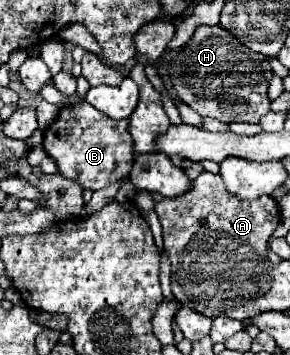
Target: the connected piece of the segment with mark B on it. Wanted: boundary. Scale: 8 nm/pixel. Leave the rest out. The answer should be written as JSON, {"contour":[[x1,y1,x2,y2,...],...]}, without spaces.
{"contour":[[86,101,58,113,56,121,44,131,44,149,56,161,58,173,92,191,126,177,134,163,134,141,128,133,128,121,110,119]]}

